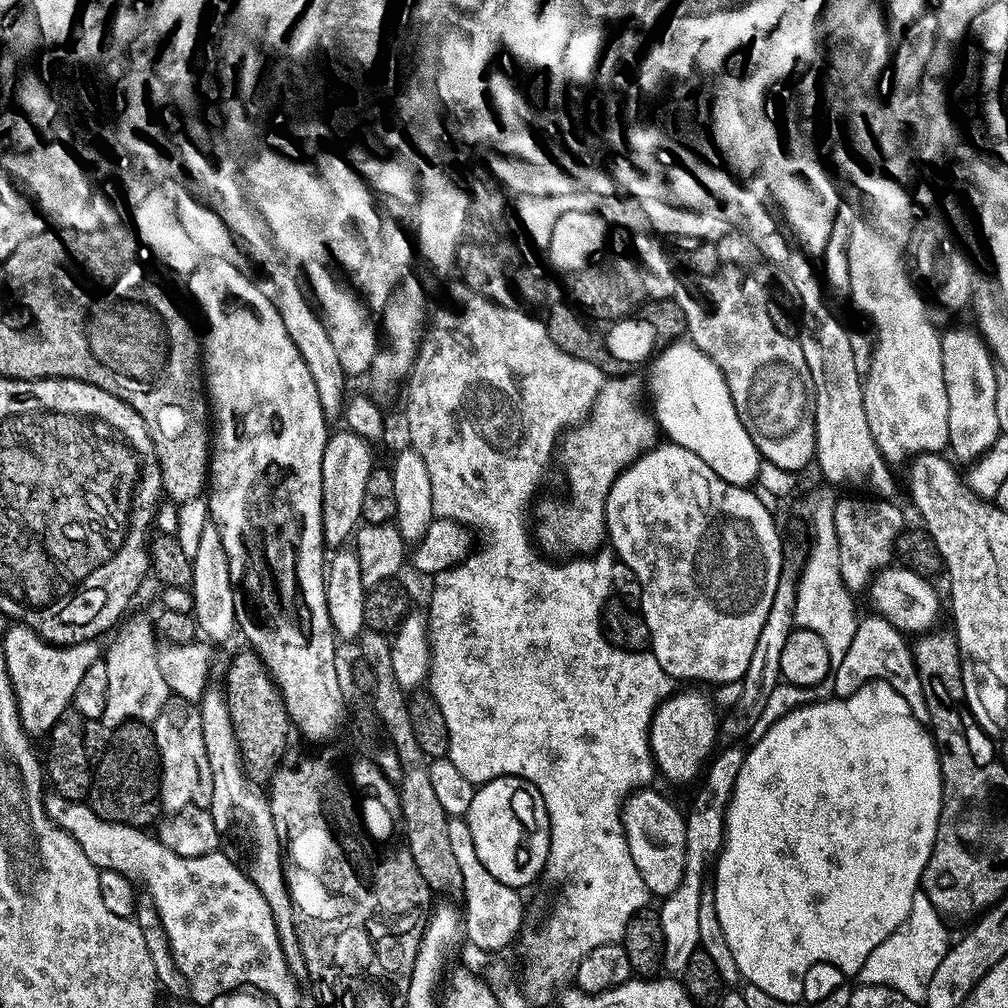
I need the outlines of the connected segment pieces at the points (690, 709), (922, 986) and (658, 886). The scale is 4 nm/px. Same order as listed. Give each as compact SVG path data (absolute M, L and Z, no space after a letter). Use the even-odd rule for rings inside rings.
M676 690L661 700L648 724L648 745L655 771L672 784L688 784L696 775L697 779L717 747L717 723L718 713L700 692Z
M917 890L910 902L910 914L902 926L898 926L898 930L886 938L886 942L878 942L878 946L870 950L870 958L866 958L866 962L862 962L862 970L856 972L855 983L881 984L898 990L898 994L911 1000L927 1001L930 978L934 978L934 970L938 970L950 947L944 923L945 917L933 906L928 895L923 890Z
M651 787L641 788L623 801L620 809L620 826L626 838L628 856L636 867L636 876L657 898L668 896L684 877L684 846L686 842L686 819L660 792Z

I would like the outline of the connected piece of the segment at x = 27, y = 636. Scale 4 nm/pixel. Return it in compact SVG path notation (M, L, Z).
M19 622L11 625L4 632L4 648L2 654L6 658L8 667L8 676L12 680L12 687L16 694L16 703L22 713L23 723L26 725L29 733L35 734L40 728L40 716L36 712L44 712L47 708L56 708L63 710L72 703L74 690L78 690L78 682L82 682L82 674L86 674L87 668L96 660L101 659L102 648L100 652L99 643L96 640L87 640L85 644L50 644L43 640L39 634L27 624Z

